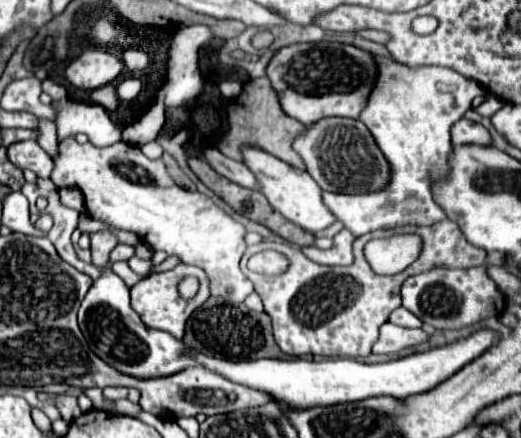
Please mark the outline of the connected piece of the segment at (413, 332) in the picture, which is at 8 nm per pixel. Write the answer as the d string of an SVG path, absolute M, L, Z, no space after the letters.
M383 323L379 339L373 345L373 353L399 353L407 347L425 343L431 335L425 329L407 329L393 323Z

